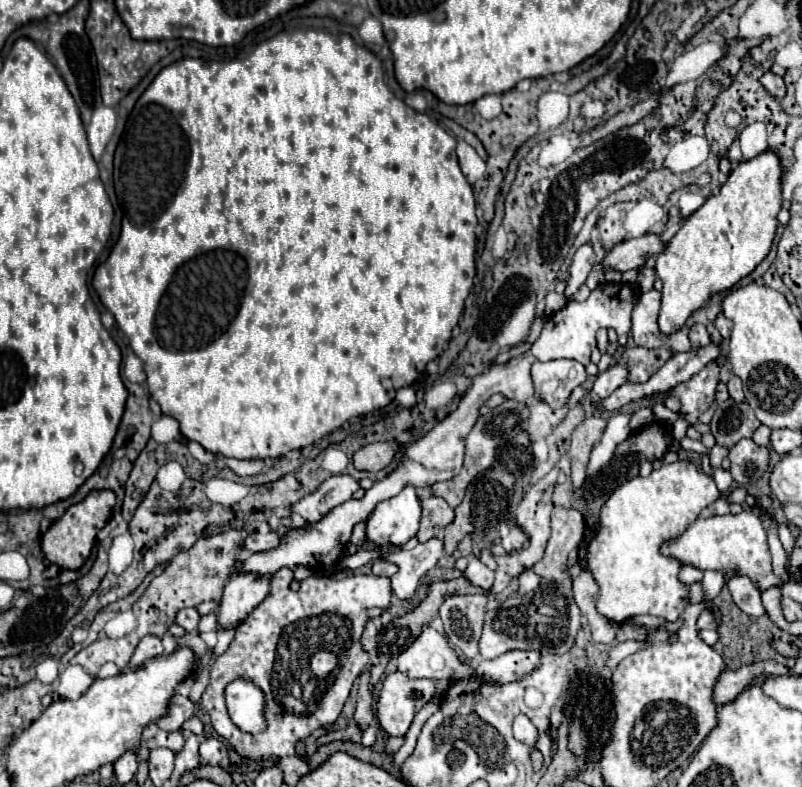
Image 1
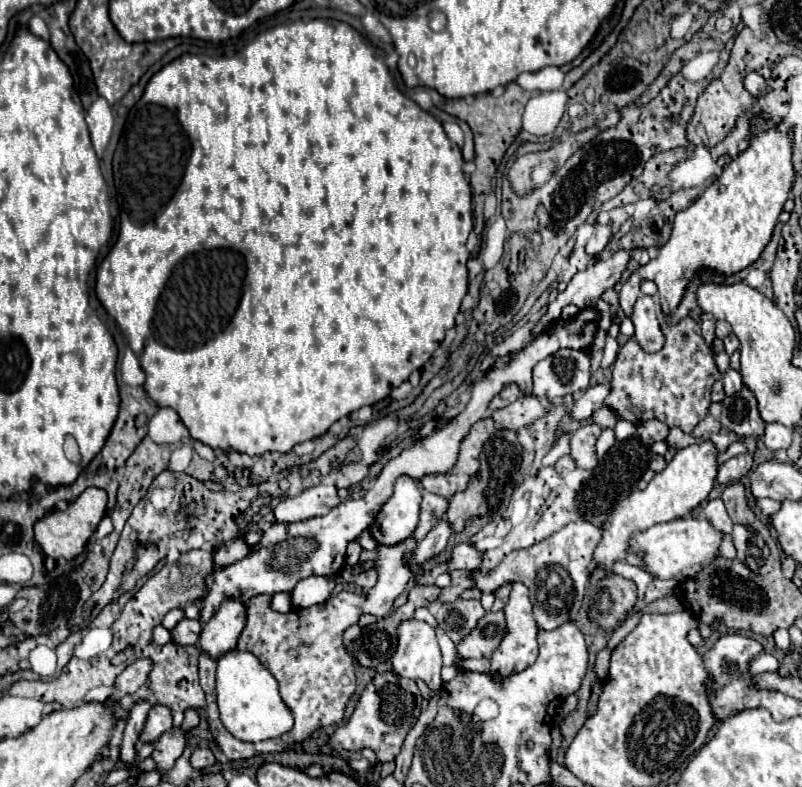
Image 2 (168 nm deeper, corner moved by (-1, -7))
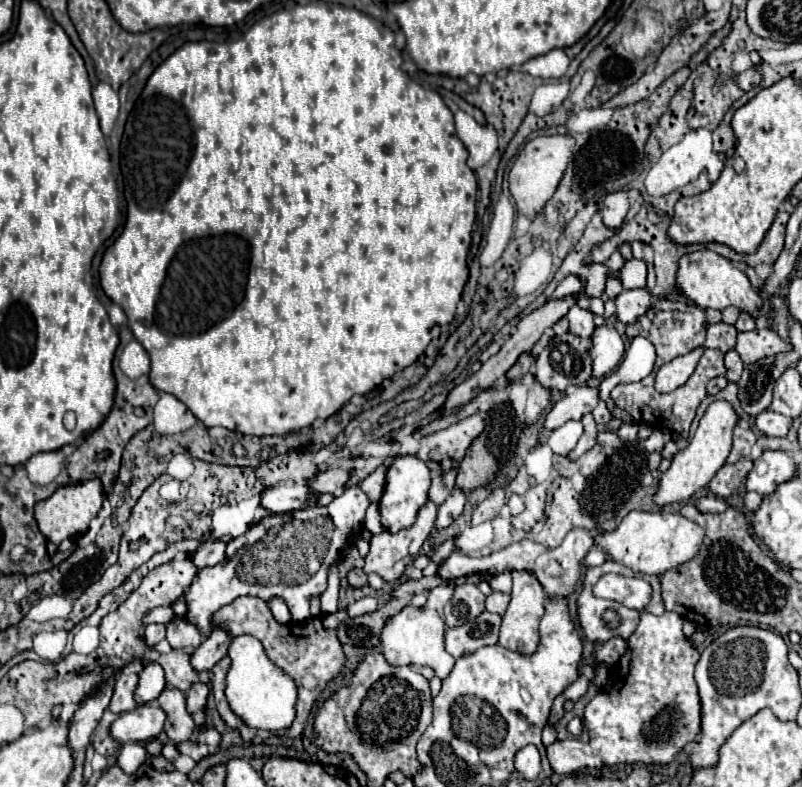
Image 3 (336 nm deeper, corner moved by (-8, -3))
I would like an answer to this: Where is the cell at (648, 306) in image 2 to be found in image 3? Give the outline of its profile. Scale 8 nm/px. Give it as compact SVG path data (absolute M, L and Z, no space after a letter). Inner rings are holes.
M636 288L636 290L622 290L616 298L616 320L622 324L632 324L638 316L642 316L642 312L650 310L652 304L652 296L648 290L644 288Z

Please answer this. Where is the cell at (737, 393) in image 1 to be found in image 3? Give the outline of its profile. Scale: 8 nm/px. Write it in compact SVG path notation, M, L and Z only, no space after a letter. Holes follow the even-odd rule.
M732 348L732 350L728 350L724 356L726 356L726 368L728 368L726 378L728 378L730 382L738 382L740 376L742 376L742 368L744 368L738 352Z

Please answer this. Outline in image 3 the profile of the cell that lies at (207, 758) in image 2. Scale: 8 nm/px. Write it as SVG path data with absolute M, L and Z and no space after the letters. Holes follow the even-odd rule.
M184 740L184 742L176 744L176 748L178 748L180 754L186 754L186 756L190 756L190 758L196 760L196 762L210 754L210 752L208 752L208 746L206 746L206 744L200 744L200 742L196 742L196 740Z

